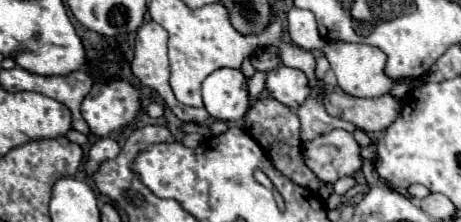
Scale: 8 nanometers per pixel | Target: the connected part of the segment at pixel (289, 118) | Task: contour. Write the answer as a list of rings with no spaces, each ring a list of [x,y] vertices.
[[[274,97],[258,99],[246,111],[244,123],[246,123],[246,131],[250,133],[250,137],[256,139],[258,145],[268,153],[276,171],[280,171],[292,183],[296,183],[300,187],[310,187],[312,191],[318,191],[320,187],[326,185],[304,163],[304,155],[302,155],[304,151],[302,151],[302,139],[300,139],[300,119],[292,109],[288,109],[286,105],[282,105]]]

